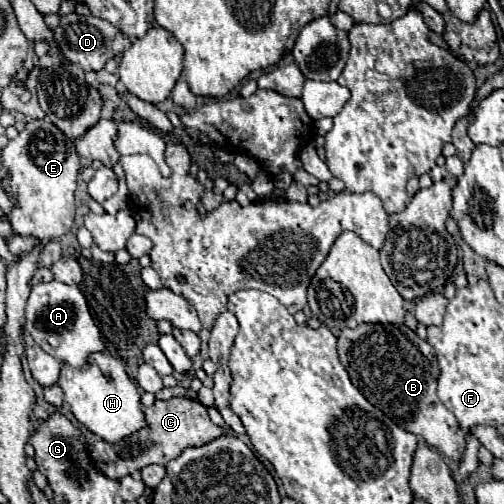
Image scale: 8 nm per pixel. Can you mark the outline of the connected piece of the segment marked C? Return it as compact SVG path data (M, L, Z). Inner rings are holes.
M187 398L155 400L155 404L149 408L143 408L143 412L149 422L149 428L121 440L119 444L107 444L93 434L87 436L91 462L107 478L121 480L123 476L129 476L131 472L141 470L149 464L167 464L169 460L177 458L181 454L181 450L185 450L189 446L203 446L211 440L227 434L225 428L211 422L207 408L197 400L187 400Z

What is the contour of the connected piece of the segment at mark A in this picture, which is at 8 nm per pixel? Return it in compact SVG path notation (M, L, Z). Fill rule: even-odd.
M51 280L31 288L25 308L25 330L47 354L71 366L85 366L89 354L105 350L105 342L89 312L83 292L77 286L67 286L63 282Z

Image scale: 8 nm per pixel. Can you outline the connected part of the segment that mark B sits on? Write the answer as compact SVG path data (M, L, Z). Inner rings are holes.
M361 324L355 330L345 328L341 330L337 338L337 352L345 366L345 370L351 376L351 382L357 386L357 390L373 404L377 406L387 418L397 422L403 430L409 430L415 436L421 436L431 448L439 450L443 456L459 462L465 452L465 432L461 430L457 418L443 406L443 402L437 396L437 378L439 378L439 366L435 350L429 346L427 340L421 340L413 330L409 330L405 324Z

